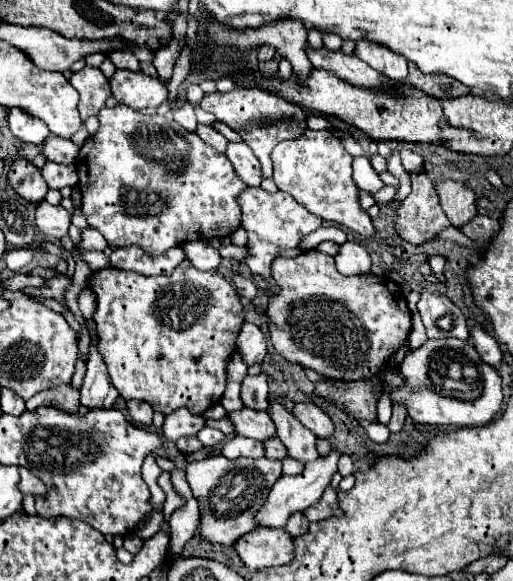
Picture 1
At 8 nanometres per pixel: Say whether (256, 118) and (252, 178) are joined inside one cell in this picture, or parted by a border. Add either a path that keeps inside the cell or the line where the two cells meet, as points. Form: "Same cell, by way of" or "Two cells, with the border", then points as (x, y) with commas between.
Two cells, with the border (244, 142), (246, 142), (249, 145), (249, 148), (252, 148), (253, 154), (256, 155), (256, 157), (259, 159), (262, 168), (263, 178)

